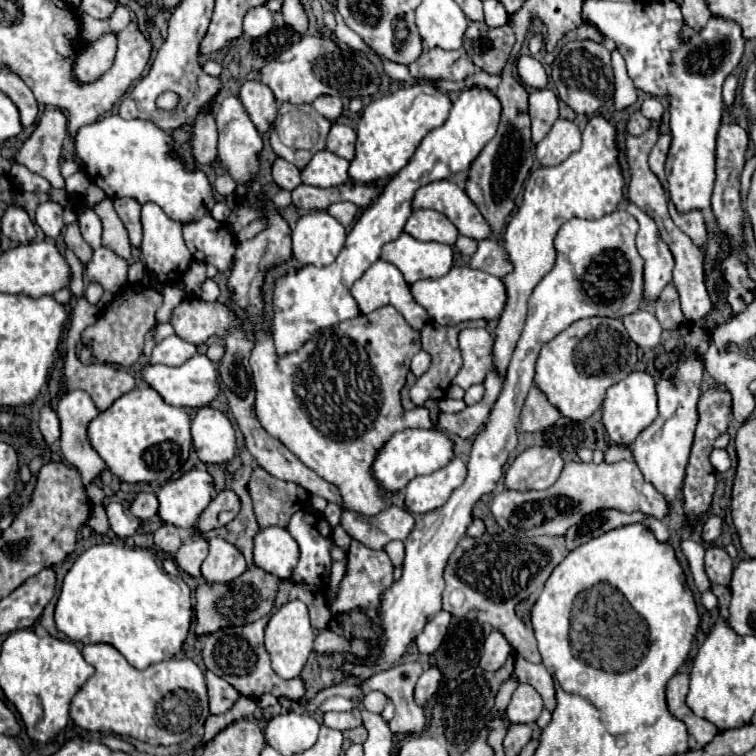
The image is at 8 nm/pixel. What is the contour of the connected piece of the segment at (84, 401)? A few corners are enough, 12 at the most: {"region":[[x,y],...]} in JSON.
{"region":[[84,391],[58,401],[64,459],[90,485],[106,463],[88,443],[98,409]]}

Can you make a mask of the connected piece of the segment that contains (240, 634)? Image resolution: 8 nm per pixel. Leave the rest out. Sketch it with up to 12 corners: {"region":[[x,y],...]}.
{"region":[[268,617],[202,637],[204,665],[240,695],[300,699],[264,649]]}

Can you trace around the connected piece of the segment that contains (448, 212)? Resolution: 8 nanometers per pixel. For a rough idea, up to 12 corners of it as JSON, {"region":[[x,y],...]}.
{"region":[[444,179],[420,187],[412,209],[440,211],[462,235],[490,237],[466,191]]}

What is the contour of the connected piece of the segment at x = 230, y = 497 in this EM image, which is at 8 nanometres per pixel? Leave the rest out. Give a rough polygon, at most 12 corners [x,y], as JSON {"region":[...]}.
{"region":[[234,491],[218,493],[196,523],[208,533],[230,523],[240,511]]}

